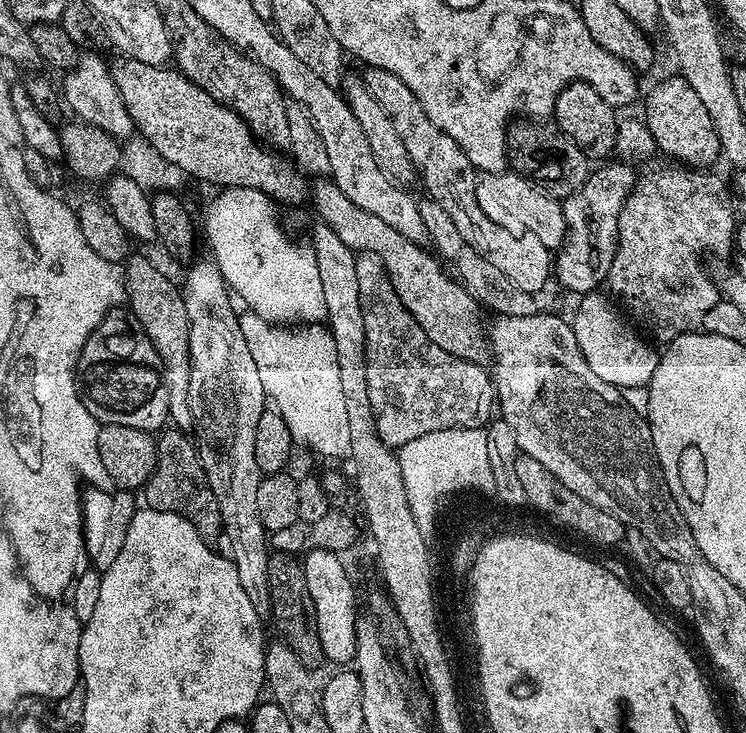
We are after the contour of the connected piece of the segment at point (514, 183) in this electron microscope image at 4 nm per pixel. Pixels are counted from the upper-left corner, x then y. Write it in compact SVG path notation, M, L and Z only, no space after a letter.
M511 170L483 173L476 182L476 201L478 206L482 206L482 214L486 214L490 222L498 222L498 226L506 230L534 234L534 238L538 238L538 242L542 242L542 246L549 250L559 249L564 243L564 236L568 231L563 203L557 197L543 192L525 176Z

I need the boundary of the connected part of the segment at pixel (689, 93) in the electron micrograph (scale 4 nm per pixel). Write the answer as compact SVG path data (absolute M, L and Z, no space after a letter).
M673 74L669 80L654 85L646 96L647 92L643 97L642 119L661 153L673 156L676 162L692 170L707 169L716 159L721 159L718 130L714 130L714 122L710 122L710 114L706 114L706 106L702 106L694 86L690 86L683 76Z

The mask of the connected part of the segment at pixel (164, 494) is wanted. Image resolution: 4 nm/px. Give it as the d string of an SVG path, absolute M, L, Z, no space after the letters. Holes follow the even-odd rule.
M165 431L164 437L159 437L156 445L156 465L150 474L147 484L142 489L143 503L154 510L162 510L170 514L185 516L186 519L195 521L199 512L204 512L216 499L212 489L208 487L208 479L202 470L200 454L191 439L188 440L183 431ZM168 432L168 433L167 433Z

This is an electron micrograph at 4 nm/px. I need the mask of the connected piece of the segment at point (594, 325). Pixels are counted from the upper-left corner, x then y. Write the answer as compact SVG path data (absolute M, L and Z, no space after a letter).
M600 290L583 293L579 297L580 305L576 313L570 316L574 338L578 338L578 350L582 350L582 358L586 358L590 370L594 370L602 382L610 382L610 386L621 390L643 389L654 378L654 370L660 361L657 349L651 348L653 345L621 315L617 305L602 293Z

